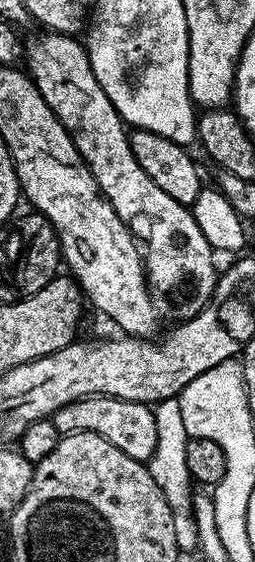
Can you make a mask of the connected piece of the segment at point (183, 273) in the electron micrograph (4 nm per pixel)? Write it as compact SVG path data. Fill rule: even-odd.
M47 30L42 34L44 36L39 36L27 44L26 71L35 81L37 90L41 98L45 98L49 110L53 110L61 126L65 126L69 138L73 138L73 146L77 146L85 166L93 174L105 199L113 206L117 218L121 218L121 222L137 241L141 249L147 287L151 293L151 301L155 303L156 313L160 317L168 316L171 320L179 320L175 322L193 319L210 303L214 294L217 279L216 253L209 246L209 242L205 242L205 234L201 234L201 226L197 226L190 207L165 194L165 190L161 190L161 186L157 186L157 182L153 182L153 178L149 178L149 174L141 170L131 149L129 132L124 121L94 77L86 47L76 37L65 36L62 32Z

